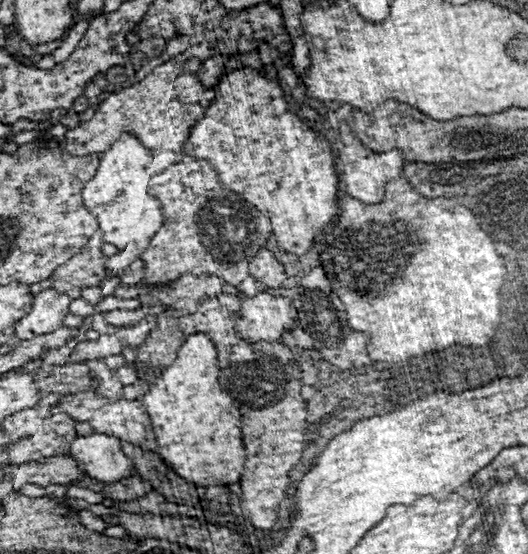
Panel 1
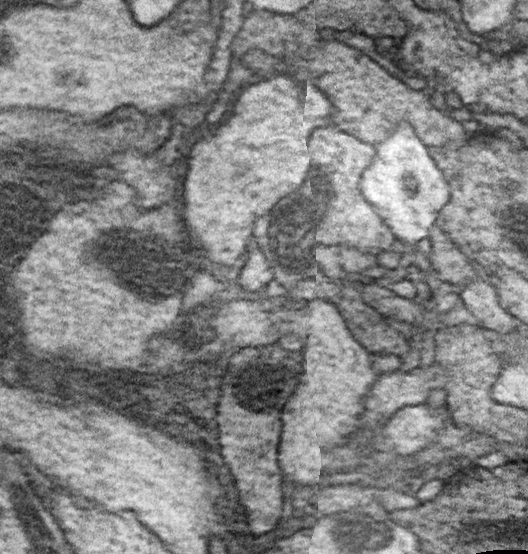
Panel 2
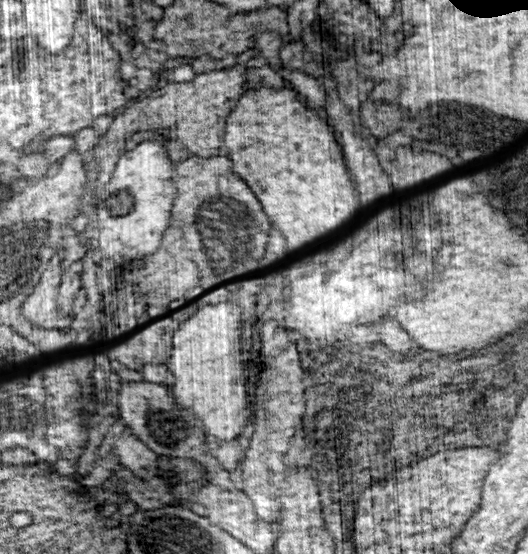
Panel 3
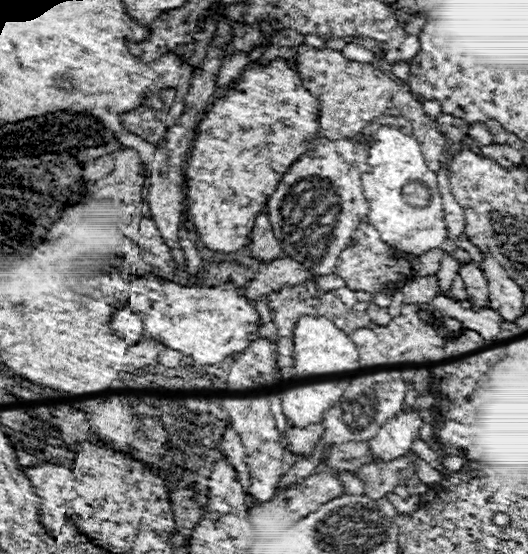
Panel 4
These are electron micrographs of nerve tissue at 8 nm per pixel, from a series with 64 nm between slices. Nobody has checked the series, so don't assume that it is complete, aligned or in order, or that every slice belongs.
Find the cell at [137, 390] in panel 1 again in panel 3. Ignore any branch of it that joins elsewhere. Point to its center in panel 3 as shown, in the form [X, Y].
[159, 374]

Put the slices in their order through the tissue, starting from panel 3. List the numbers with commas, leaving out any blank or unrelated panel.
3, 4, 2, 1

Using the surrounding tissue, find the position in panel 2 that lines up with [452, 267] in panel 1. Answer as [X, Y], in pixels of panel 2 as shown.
[71, 271]

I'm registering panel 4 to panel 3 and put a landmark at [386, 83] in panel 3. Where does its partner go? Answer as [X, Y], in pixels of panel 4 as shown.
[145, 90]

